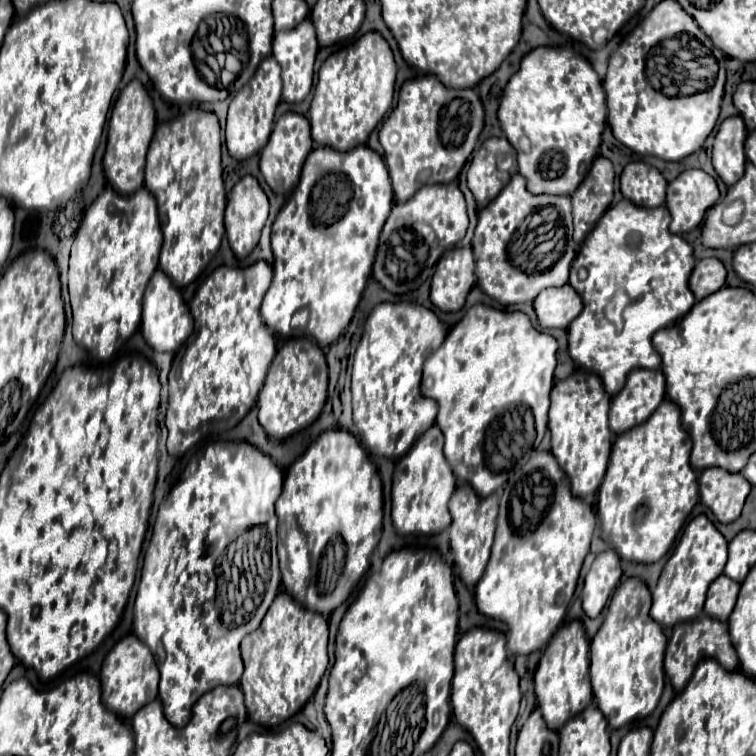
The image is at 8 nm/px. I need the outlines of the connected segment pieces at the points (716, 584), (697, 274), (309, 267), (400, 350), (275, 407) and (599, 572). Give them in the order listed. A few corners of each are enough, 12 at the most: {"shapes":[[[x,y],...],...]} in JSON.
{"shapes":[[[726,575],[708,587],[704,613],[726,621],[740,585]],[[720,259],[696,261],[690,289],[698,301],[724,287]],[[310,151],[272,225],[262,319],[334,343],[392,209],[382,157]],[[380,303],[352,363],[354,425],[400,459],[434,425],[422,365],[446,337],[420,303]],[[306,337],[276,353],[258,395],[268,437],[286,439],[322,411],[324,351]],[[612,549],[596,555],[582,589],[582,609],[600,615],[622,577]]]}

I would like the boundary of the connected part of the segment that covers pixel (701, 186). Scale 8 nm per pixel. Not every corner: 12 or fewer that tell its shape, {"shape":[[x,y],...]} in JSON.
{"shape":[[688,169],[668,183],[670,231],[694,231],[720,197],[714,177]]}

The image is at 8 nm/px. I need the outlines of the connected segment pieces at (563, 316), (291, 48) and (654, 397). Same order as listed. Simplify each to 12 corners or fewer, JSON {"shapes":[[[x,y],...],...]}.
{"shapes":[[[572,285],[534,299],[542,329],[566,329],[582,311]],[[310,19],[278,31],[282,99],[300,103],[312,87],[318,41]],[[634,369],[610,405],[610,429],[644,423],[664,401],[660,369]]]}

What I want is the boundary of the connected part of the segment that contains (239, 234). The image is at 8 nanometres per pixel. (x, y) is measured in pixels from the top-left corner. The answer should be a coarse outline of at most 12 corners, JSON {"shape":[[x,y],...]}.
{"shape":[[252,175],[230,191],[226,237],[238,259],[258,243],[268,197]]}

